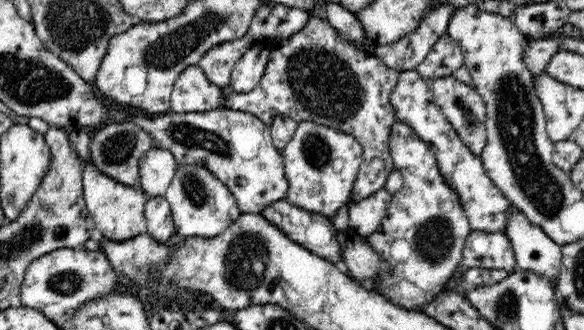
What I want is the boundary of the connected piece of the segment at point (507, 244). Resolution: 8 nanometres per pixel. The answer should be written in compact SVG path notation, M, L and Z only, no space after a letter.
M471 231L466 237L459 268L484 268L514 272L517 260L513 246L507 235Z

